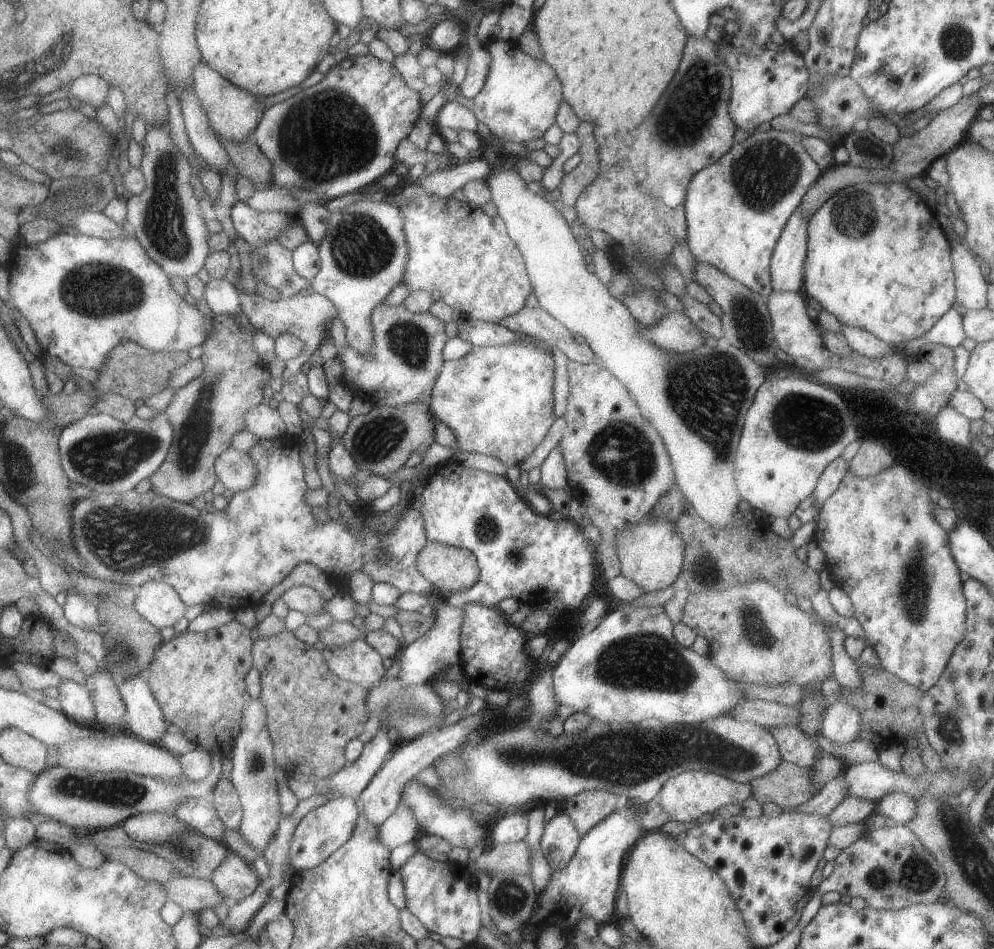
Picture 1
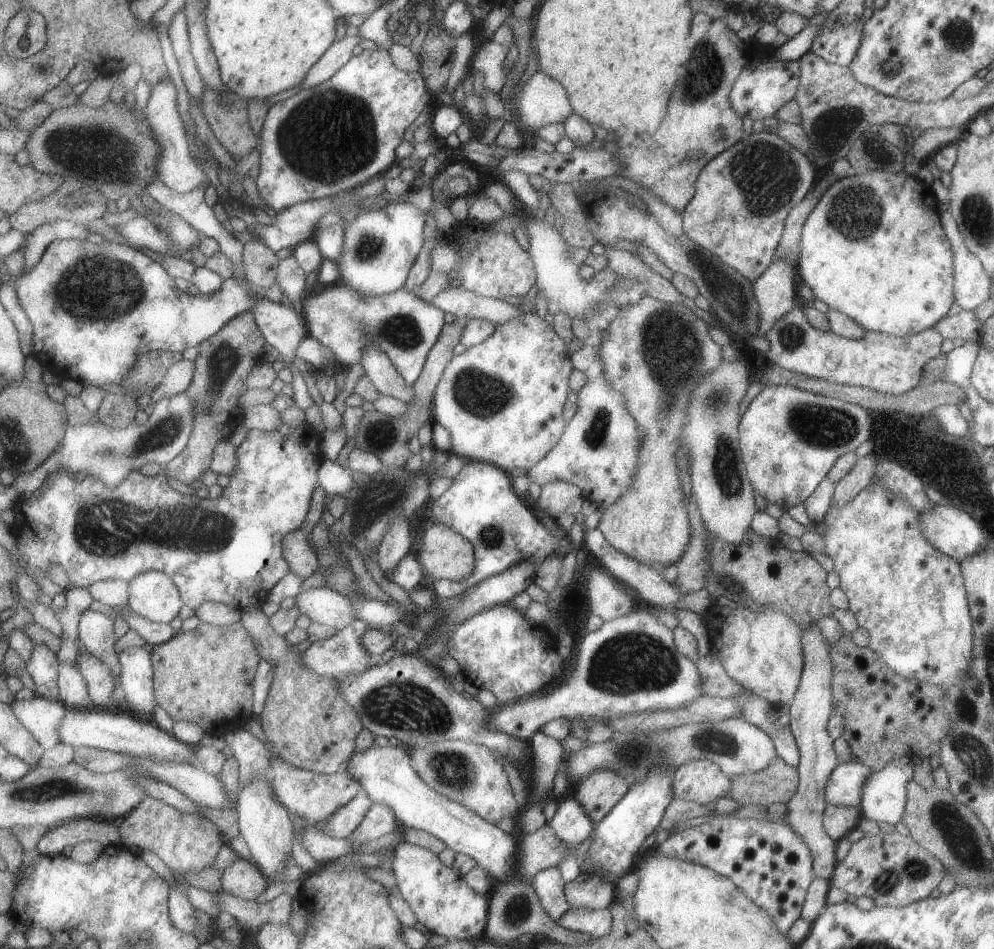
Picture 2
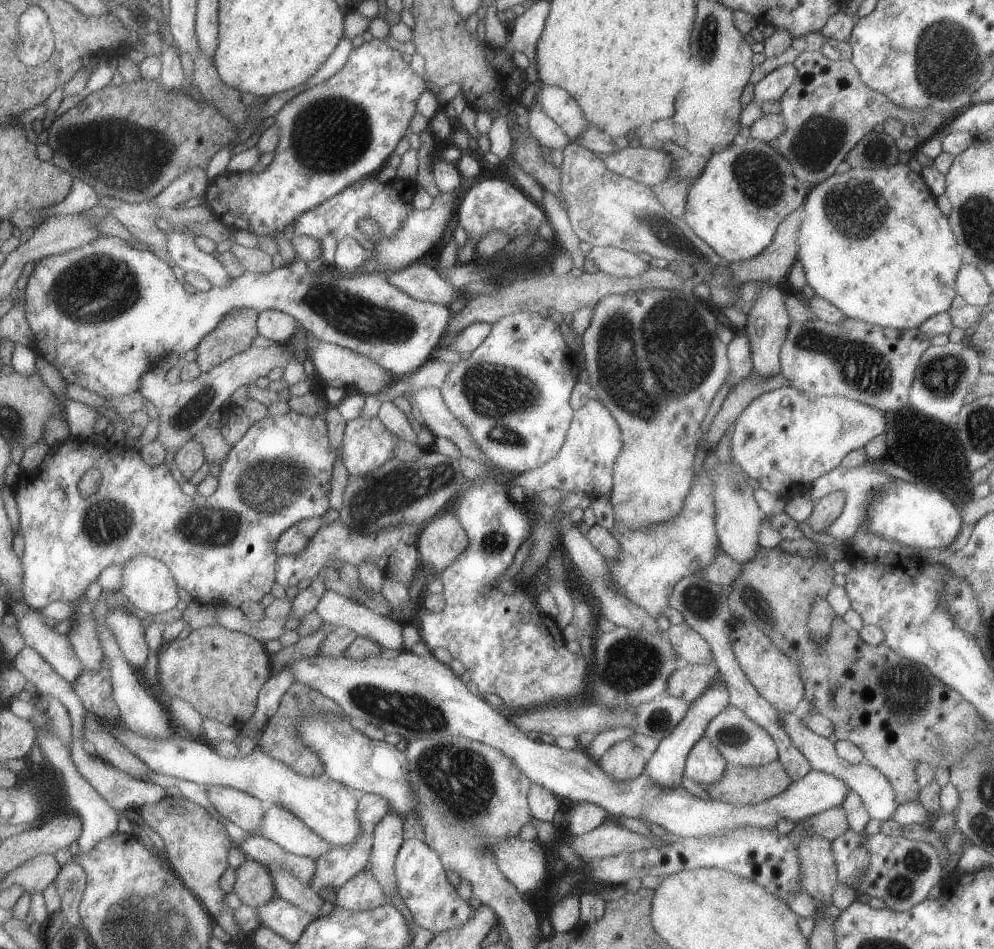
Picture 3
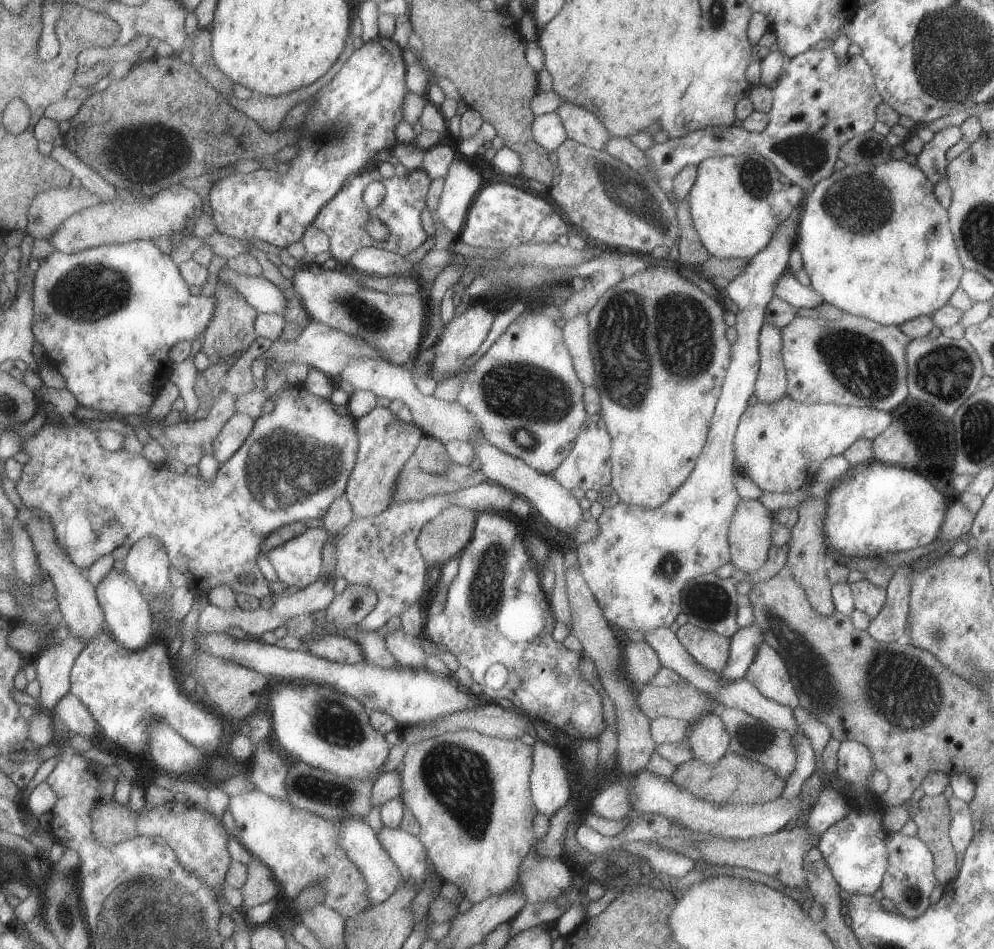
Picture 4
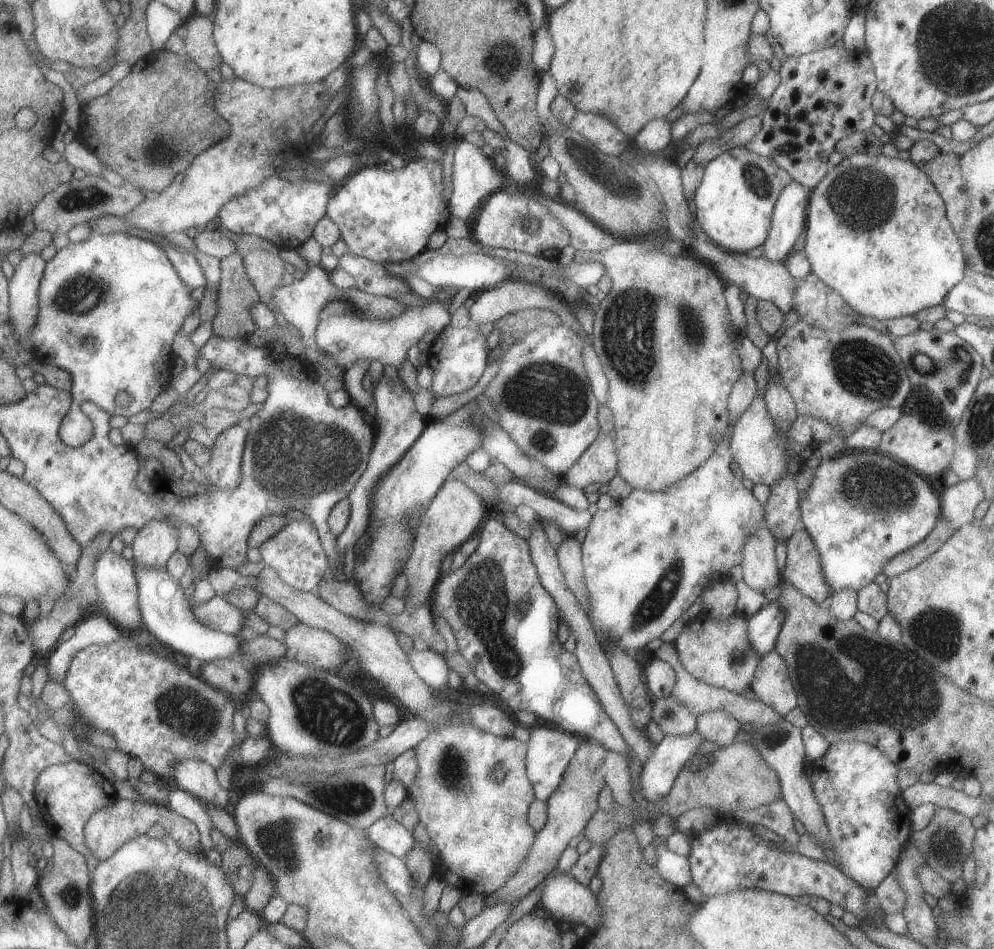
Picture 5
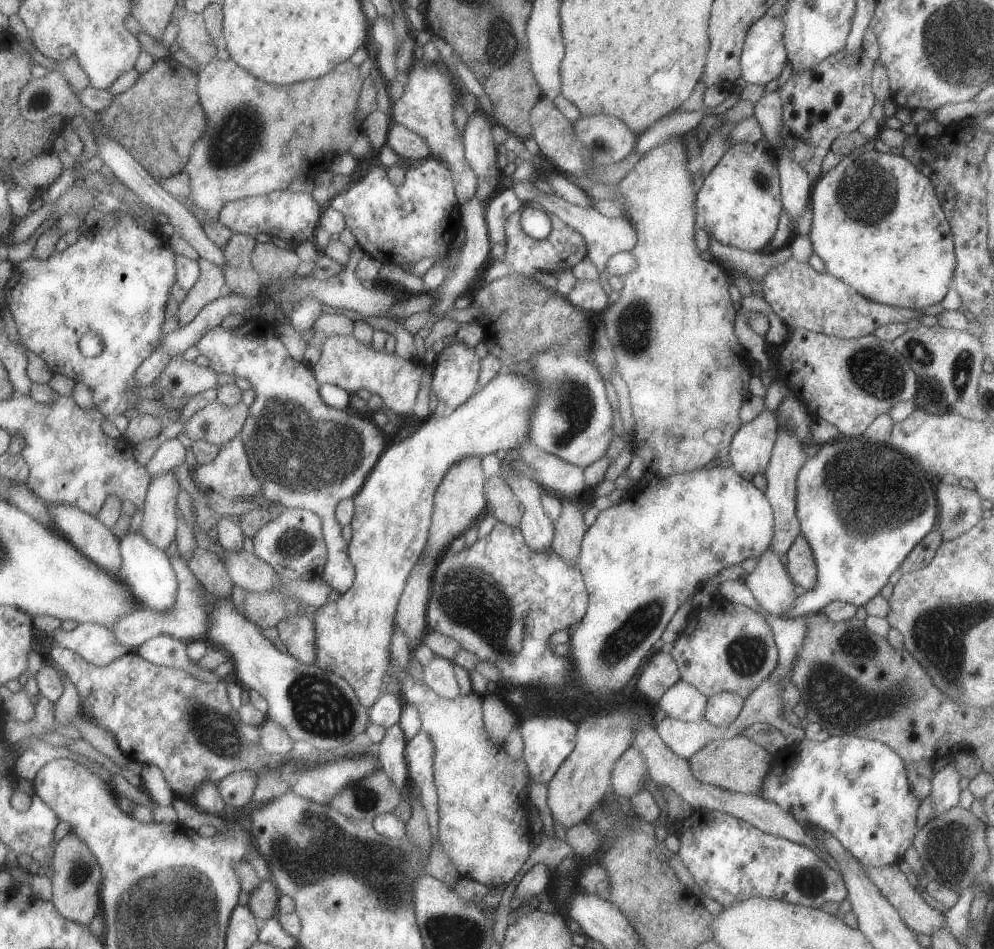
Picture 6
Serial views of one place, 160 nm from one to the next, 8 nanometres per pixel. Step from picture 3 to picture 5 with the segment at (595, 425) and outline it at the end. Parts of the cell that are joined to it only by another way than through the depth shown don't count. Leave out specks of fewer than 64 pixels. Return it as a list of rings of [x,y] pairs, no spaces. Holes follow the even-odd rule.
[[[599,430],[589,448],[573,462],[573,466],[563,472],[562,482],[581,490],[589,484],[605,487],[615,476],[616,469],[614,440],[610,434],[603,434]]]

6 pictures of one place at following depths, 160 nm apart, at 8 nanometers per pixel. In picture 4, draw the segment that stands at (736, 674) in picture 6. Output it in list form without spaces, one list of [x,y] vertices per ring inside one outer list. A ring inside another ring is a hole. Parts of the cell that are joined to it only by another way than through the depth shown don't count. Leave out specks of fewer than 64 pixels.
[[[691,623],[679,625],[677,640],[687,654],[707,670],[720,673],[726,665],[730,638]]]

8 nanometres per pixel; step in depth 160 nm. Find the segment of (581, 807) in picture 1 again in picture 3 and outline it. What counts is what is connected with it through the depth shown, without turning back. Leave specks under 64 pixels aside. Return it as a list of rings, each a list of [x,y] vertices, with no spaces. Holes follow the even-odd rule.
[[[631,738],[615,742],[597,760],[601,770],[618,781],[631,780],[643,773],[646,762],[638,744]]]

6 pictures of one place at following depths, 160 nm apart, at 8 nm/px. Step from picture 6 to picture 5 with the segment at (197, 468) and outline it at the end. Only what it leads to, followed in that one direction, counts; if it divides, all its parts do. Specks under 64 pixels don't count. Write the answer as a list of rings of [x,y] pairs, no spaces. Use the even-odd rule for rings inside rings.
[[[240,423],[231,426],[215,439],[208,476],[217,488],[237,488],[241,484],[248,430],[247,423]]]

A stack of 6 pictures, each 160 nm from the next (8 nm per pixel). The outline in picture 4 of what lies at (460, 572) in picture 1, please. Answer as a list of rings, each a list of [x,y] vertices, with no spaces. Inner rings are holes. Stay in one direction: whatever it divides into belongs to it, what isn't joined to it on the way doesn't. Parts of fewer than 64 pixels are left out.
[[[449,505],[423,523],[416,538],[416,545],[428,568],[441,567],[460,554],[473,536],[476,516],[473,509]]]

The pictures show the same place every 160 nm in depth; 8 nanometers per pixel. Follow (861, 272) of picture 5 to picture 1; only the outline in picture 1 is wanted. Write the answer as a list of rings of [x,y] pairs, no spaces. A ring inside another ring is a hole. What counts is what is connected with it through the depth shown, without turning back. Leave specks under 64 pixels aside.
[[[862,182],[851,185],[835,192],[807,221],[807,254],[803,268],[803,290],[805,294],[816,300],[823,310],[832,314],[843,326],[861,328],[865,332],[873,334],[878,340],[893,345],[901,345],[911,339],[923,336],[933,324],[955,303],[954,274],[951,266],[950,245],[944,230],[933,216],[927,203],[919,198],[911,188],[904,183],[893,182],[893,184],[877,184]]]

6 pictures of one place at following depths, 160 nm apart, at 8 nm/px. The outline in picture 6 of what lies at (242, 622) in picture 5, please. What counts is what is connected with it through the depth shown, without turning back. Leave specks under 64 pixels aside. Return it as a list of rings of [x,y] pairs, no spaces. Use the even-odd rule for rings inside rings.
[[[181,554],[171,557],[173,566],[175,567],[180,589],[178,592],[178,601],[171,611],[157,612],[151,609],[141,609],[134,612],[132,615],[125,615],[120,619],[120,622],[113,628],[119,640],[134,651],[137,650],[145,641],[151,640],[157,635],[163,633],[173,635],[178,639],[184,640],[186,643],[197,639],[206,638],[206,630],[208,629],[208,613],[206,605],[200,592],[199,580],[196,580],[194,572],[188,567],[188,562]]]

